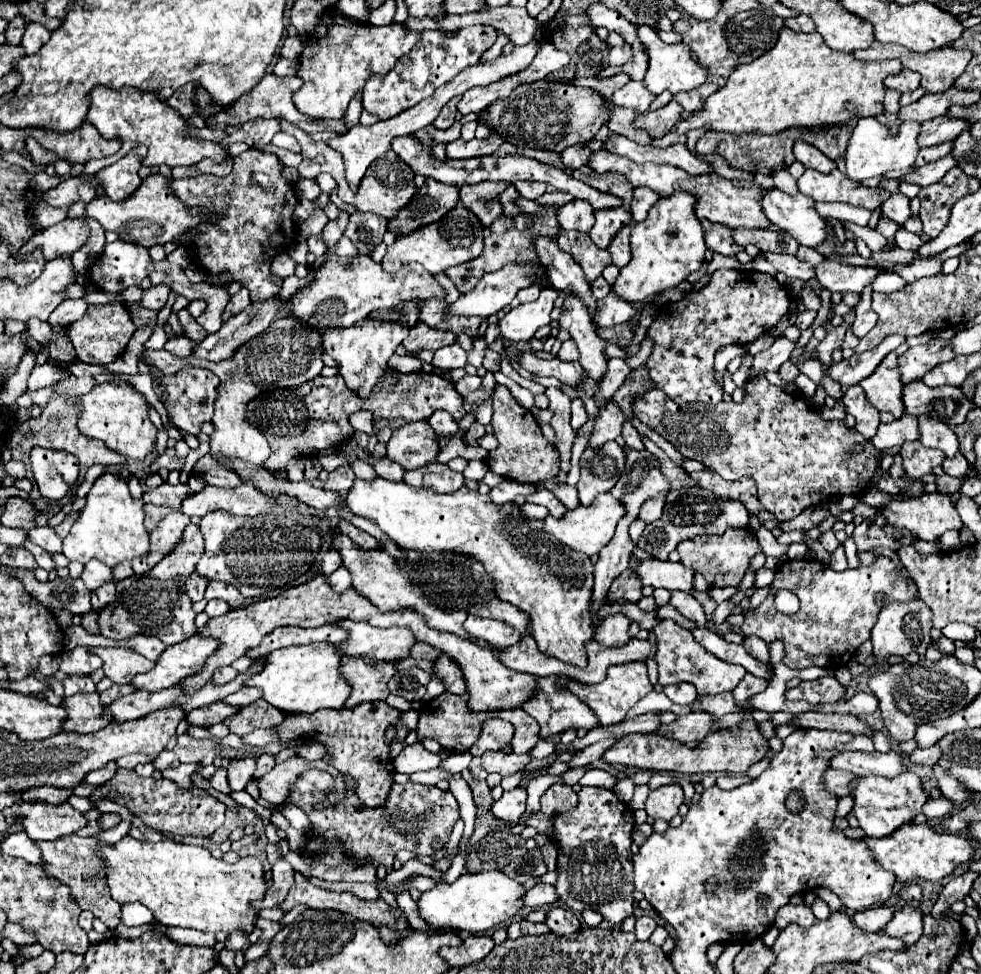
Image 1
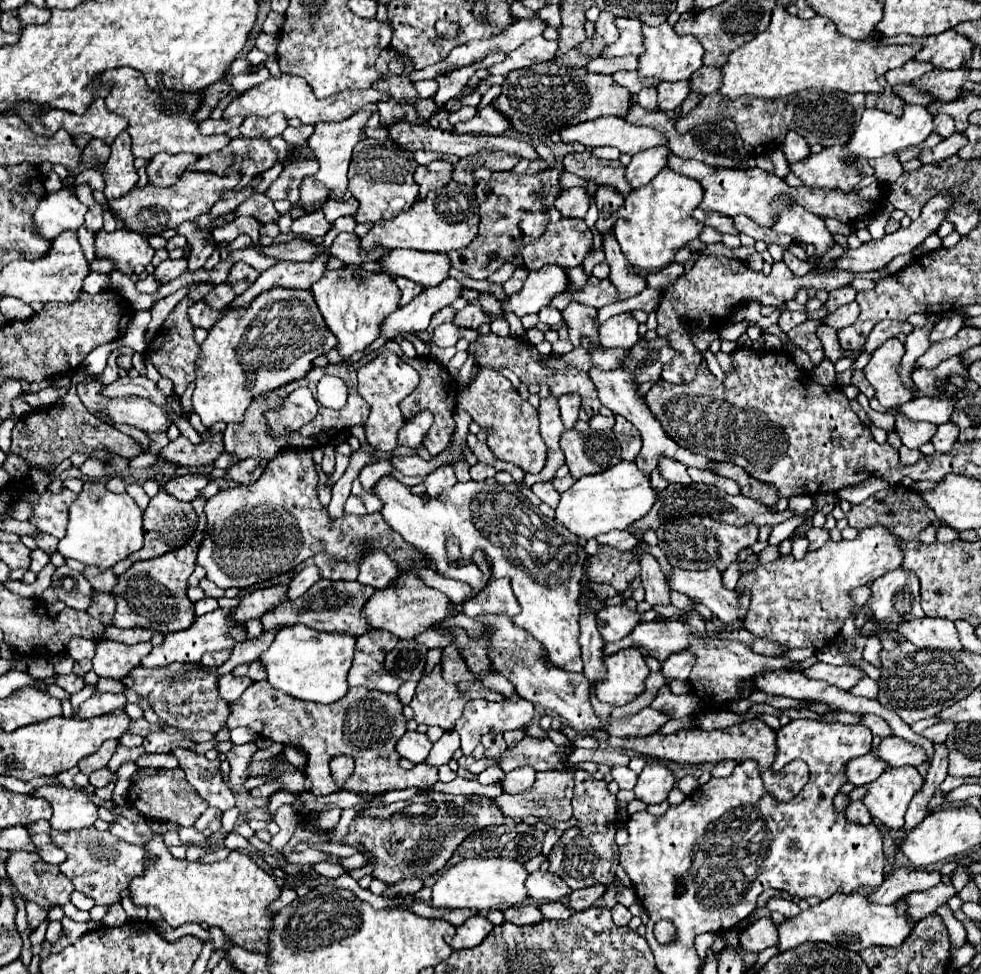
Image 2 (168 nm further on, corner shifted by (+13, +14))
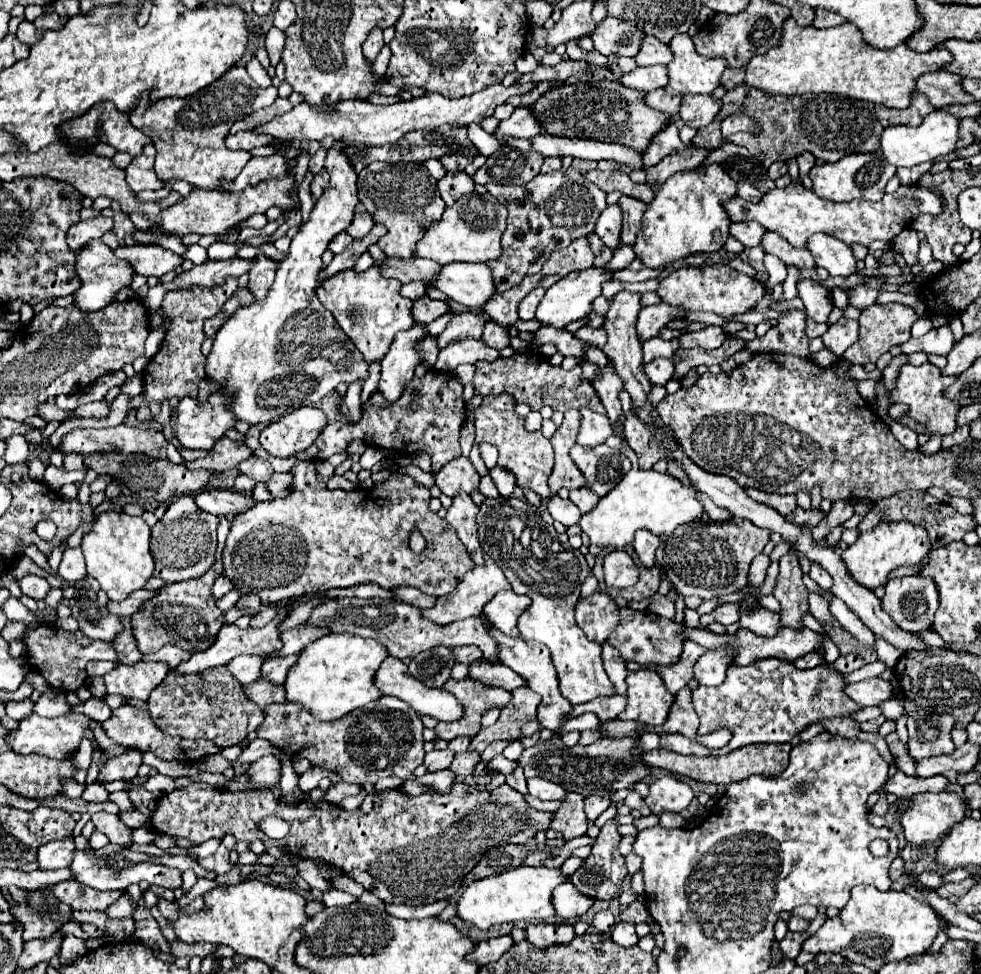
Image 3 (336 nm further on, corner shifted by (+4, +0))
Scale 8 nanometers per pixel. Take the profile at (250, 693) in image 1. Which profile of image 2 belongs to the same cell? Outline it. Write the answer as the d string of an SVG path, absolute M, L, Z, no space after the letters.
M253 661L249 665L241 665L233 671L235 677L249 677L251 681L263 681L265 679L265 669L261 669L259 661Z

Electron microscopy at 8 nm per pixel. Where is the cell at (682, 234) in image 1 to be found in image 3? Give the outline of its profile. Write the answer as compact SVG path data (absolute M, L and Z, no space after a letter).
M718 163L678 171L658 189L642 217L642 229L634 243L636 257L642 259L646 267L656 269L688 255L720 251L730 235L728 227L732 223L724 203L732 197L736 197L736 181Z

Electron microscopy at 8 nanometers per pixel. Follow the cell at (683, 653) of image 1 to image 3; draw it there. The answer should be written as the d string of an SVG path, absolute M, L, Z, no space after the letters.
M768 657L758 659L752 665L736 665L728 669L726 681L719 687L699 685L692 690L693 705L700 705L698 717L700 725L698 733L706 735L714 729L728 727L734 737L732 741L718 749L710 751L704 745L684 739L682 735L660 735L660 747L682 753L682 755L728 755L734 749L754 743L788 743L792 737L802 733L806 727L832 717L850 717L862 707L854 703L844 693L846 681L840 671L832 665L818 665L814 669L800 671L792 663L782 663L780 659Z

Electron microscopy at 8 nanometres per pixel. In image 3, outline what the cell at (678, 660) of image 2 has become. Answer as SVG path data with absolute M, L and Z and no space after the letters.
M714 649L706 651L698 663L694 665L694 679L698 679L700 685L722 685L726 679L726 671L734 661L732 649Z

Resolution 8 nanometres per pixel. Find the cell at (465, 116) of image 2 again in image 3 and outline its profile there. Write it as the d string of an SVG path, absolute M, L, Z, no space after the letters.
M474 123L468 127L468 137L476 145L480 155L484 155L484 157L490 157L502 145L494 135L486 133L480 125L474 125Z

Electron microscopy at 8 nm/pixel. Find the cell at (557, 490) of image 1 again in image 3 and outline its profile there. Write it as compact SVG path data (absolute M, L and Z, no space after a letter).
M584 487L584 489L574 489L574 491L570 491L570 501L582 511L582 513L588 513L588 511L592 511L596 505L598 505L598 495L596 493L592 493L588 487Z

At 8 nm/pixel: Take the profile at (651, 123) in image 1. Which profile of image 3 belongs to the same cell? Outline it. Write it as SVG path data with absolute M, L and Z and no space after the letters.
M684 95L680 117L686 125L700 129L714 121L718 111L722 109L720 99L712 99L712 95Z

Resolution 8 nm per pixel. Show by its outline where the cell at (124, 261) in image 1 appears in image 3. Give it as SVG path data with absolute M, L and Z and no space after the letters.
M138 245L138 253L142 253L142 255L136 255L132 259L132 265L138 273L142 271L142 275L146 275L146 277L150 277L150 275L162 277L162 275L174 271L176 267L180 267L184 261L180 255L176 255L170 249L164 249L160 245L150 245L150 251L148 251L148 247Z

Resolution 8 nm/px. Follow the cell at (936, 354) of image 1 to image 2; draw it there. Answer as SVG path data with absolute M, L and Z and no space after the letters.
M955 315L953 319L943 319L943 321L939 321L939 323L931 329L929 341L931 341L931 343L937 343L937 341L943 341L943 339L953 337L953 335L963 327L961 321L963 321L963 317L959 317L959 315Z

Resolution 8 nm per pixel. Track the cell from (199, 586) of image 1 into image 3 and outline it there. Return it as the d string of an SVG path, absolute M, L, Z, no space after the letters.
M218 577L216 579L216 583L214 583L214 587L212 587L212 593L214 593L214 597L216 599L220 599L220 597L224 597L230 589L234 589L234 585L232 585L232 581L228 579L228 577Z

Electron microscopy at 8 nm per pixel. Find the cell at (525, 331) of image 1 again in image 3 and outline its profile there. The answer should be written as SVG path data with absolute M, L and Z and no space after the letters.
M590 267L584 271L574 271L570 275L566 275L564 279L560 279L558 283L554 283L546 295L542 297L538 311L536 311L536 319L542 321L544 325L552 325L556 329L564 329L570 321L582 319L586 315L590 315L592 311L592 301L602 293L602 283L612 279L612 271L608 271L606 267Z

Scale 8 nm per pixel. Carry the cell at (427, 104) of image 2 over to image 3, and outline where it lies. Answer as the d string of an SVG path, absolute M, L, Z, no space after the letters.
M494 83L484 87L482 91L470 95L470 97L460 97L460 99L446 99L438 93L426 93L422 97L414 97L410 101L400 101L392 105L372 105L362 99L348 99L340 101L332 107L328 107L326 113L318 111L316 107L308 103L296 105L292 111L274 117L270 123L256 127L254 131L272 135L278 141L292 141L292 139L324 139L324 137L334 137L334 139L344 139L344 141L354 141L356 145L386 145L386 143L396 143L402 135L414 129L434 129L444 123L482 123L486 117L494 115L494 109L498 105L504 105L508 97L512 95L524 95L532 91L536 83L516 83L512 87L504 87L502 83Z

